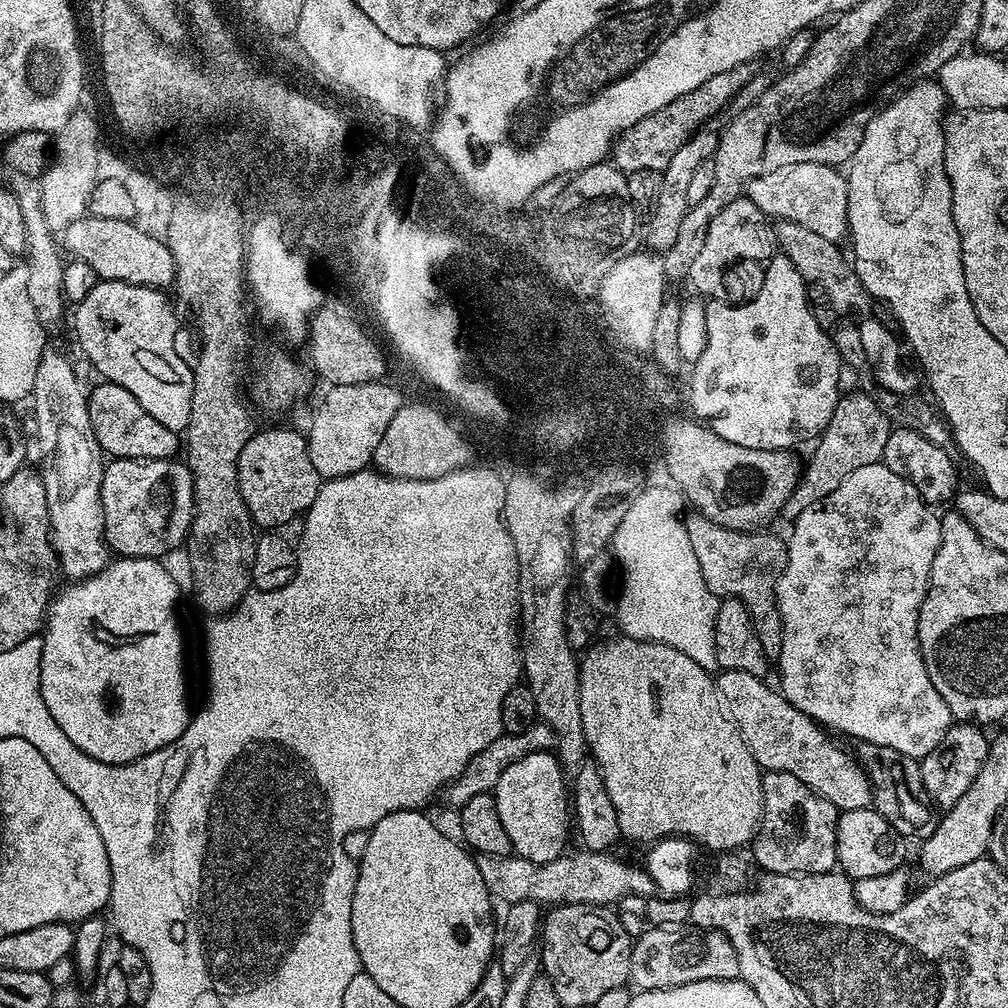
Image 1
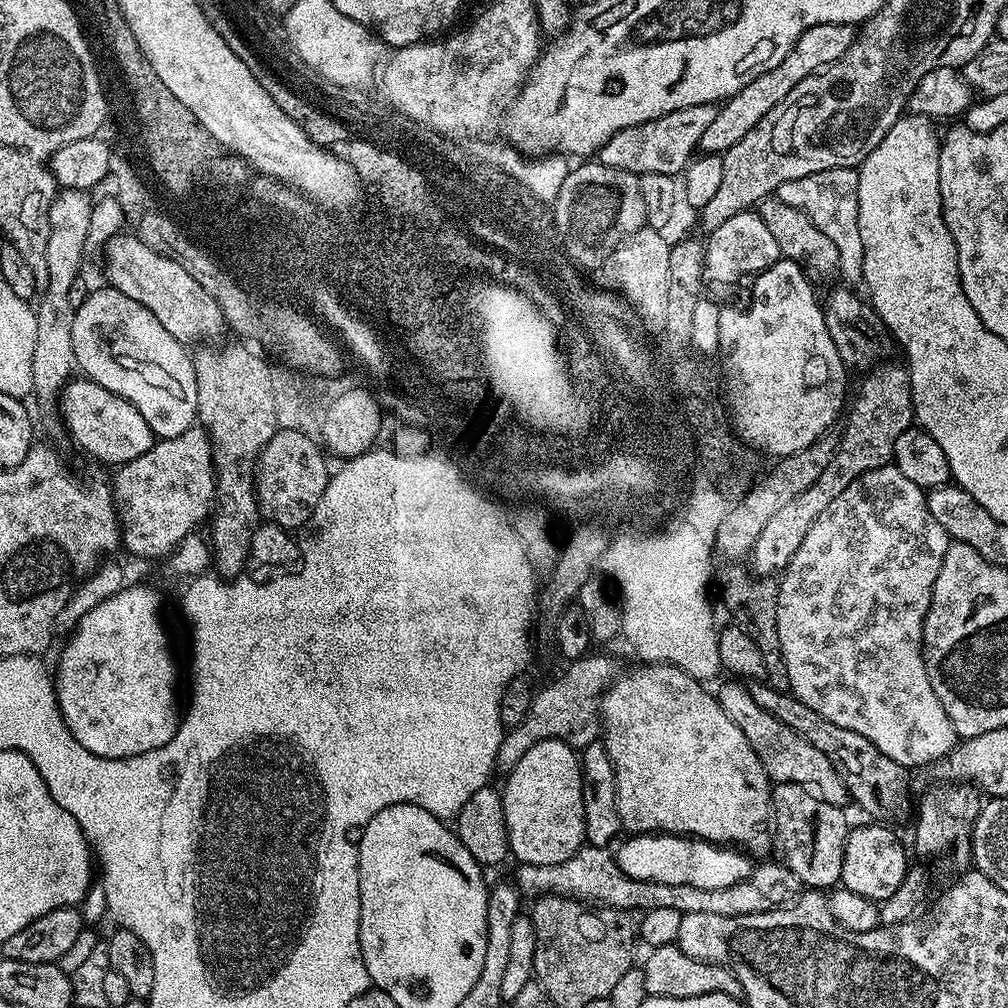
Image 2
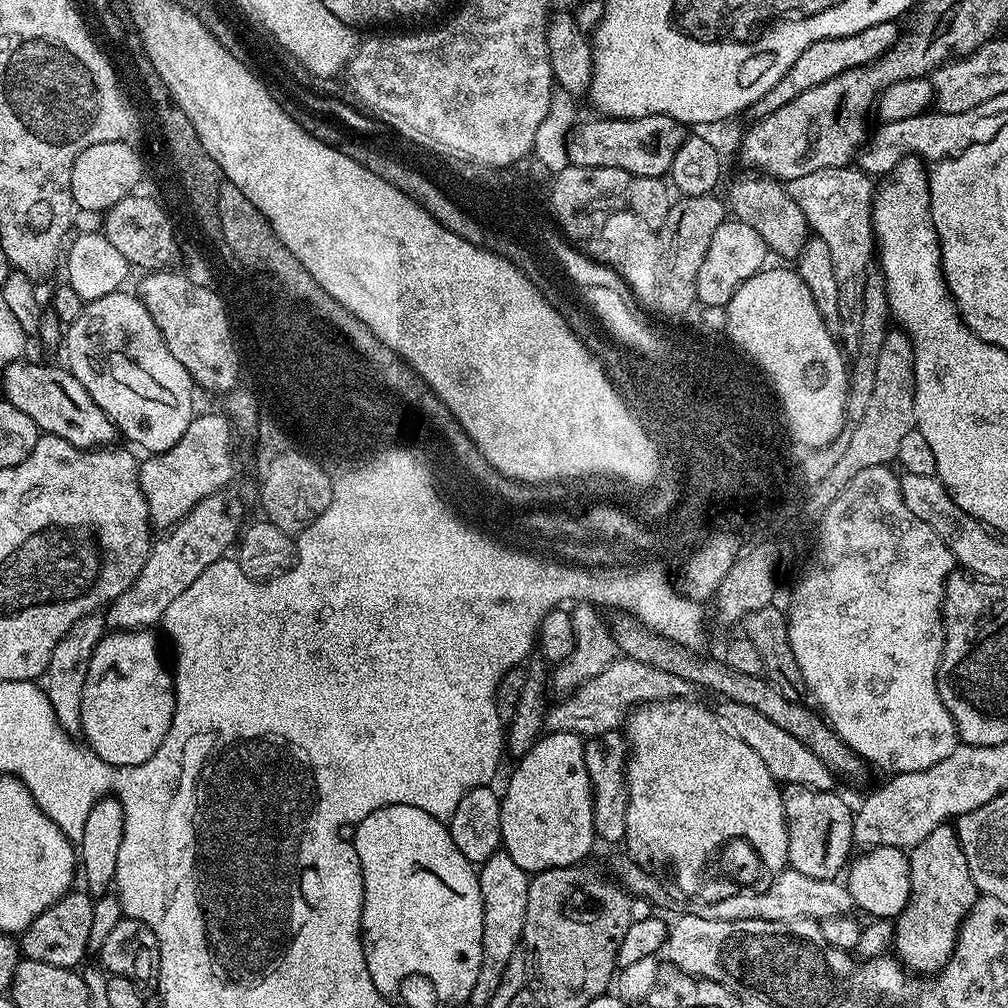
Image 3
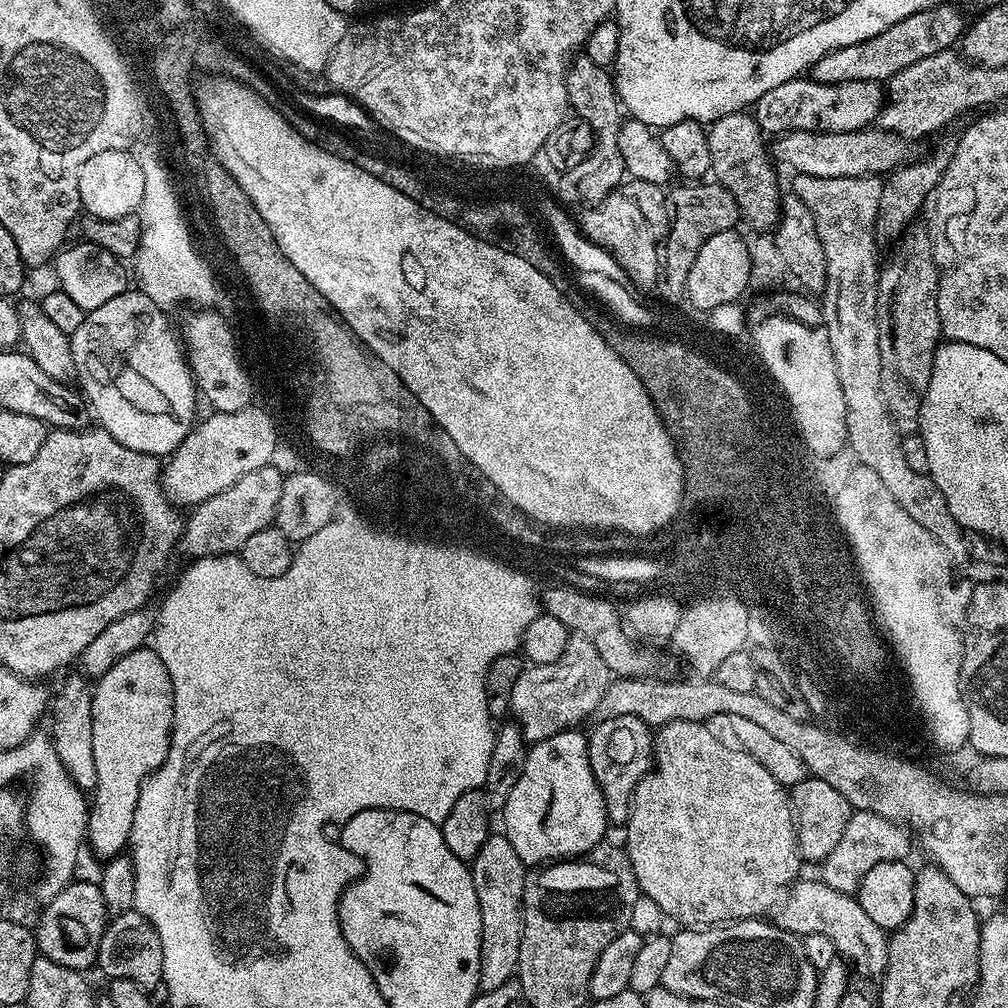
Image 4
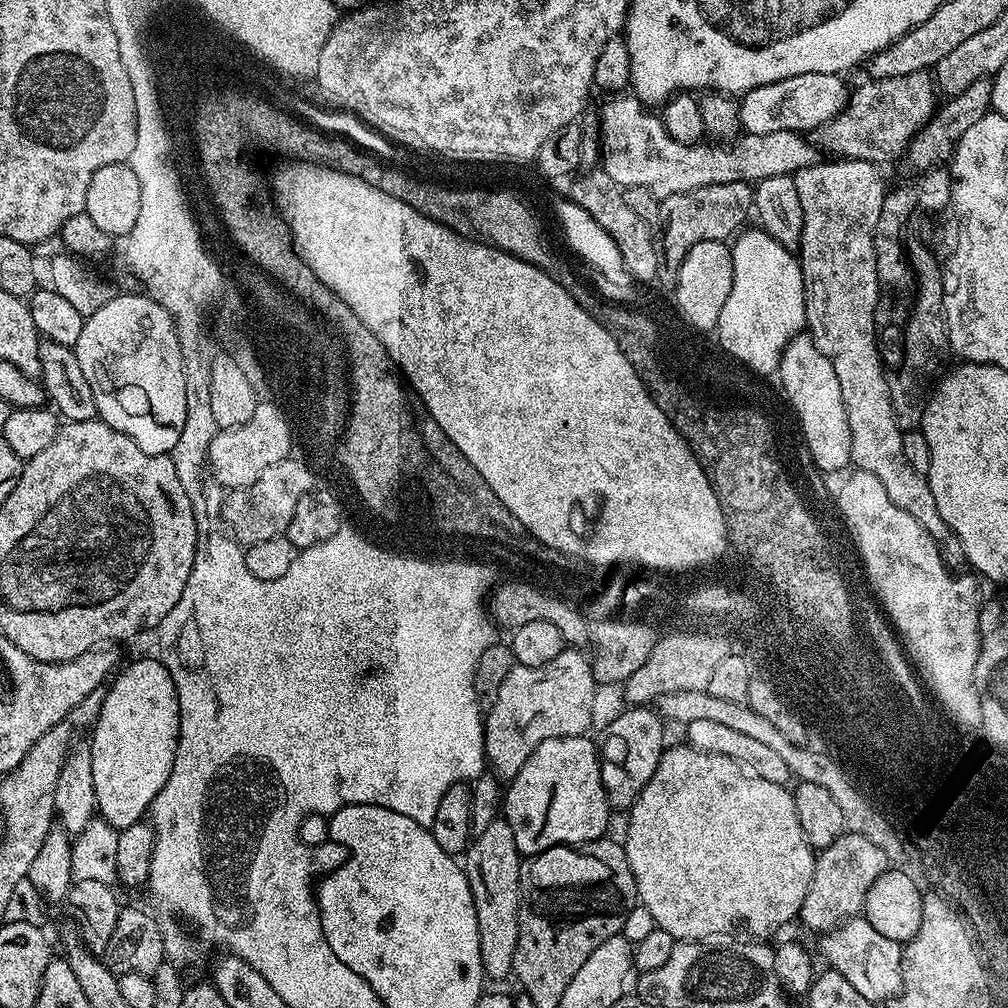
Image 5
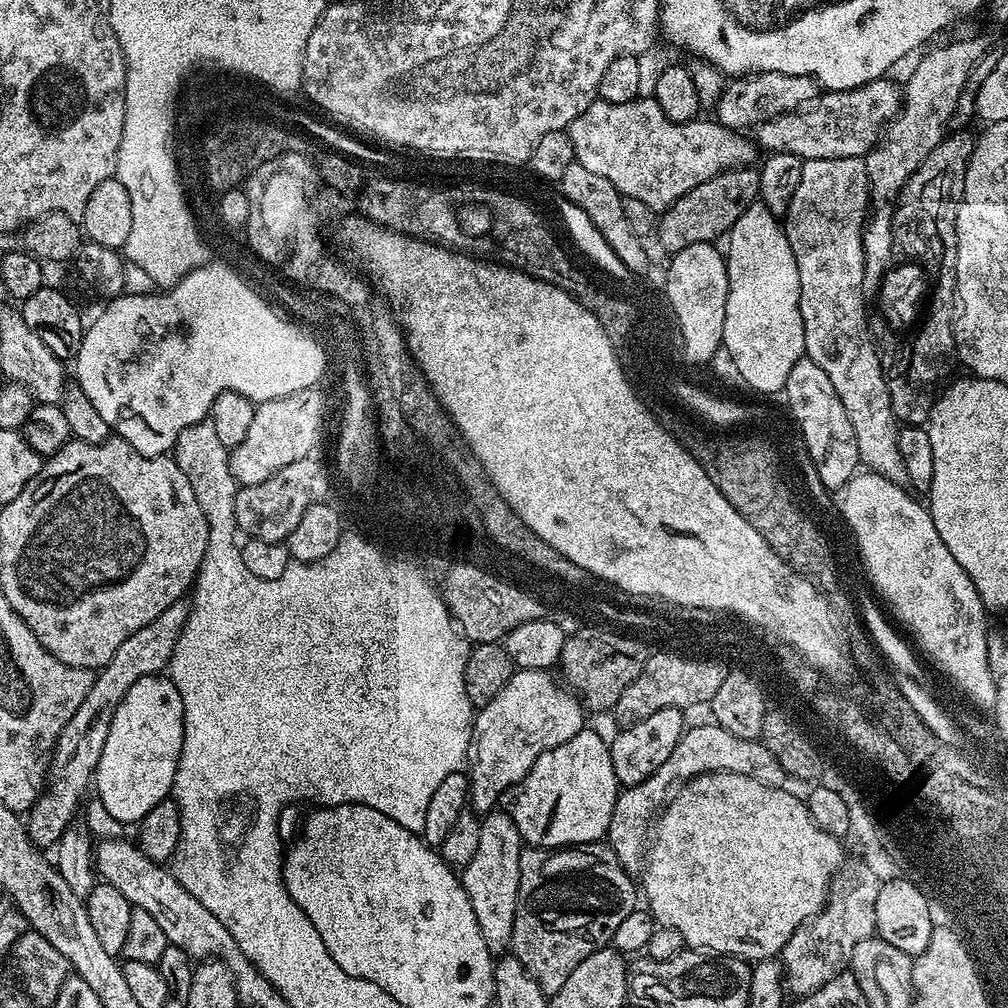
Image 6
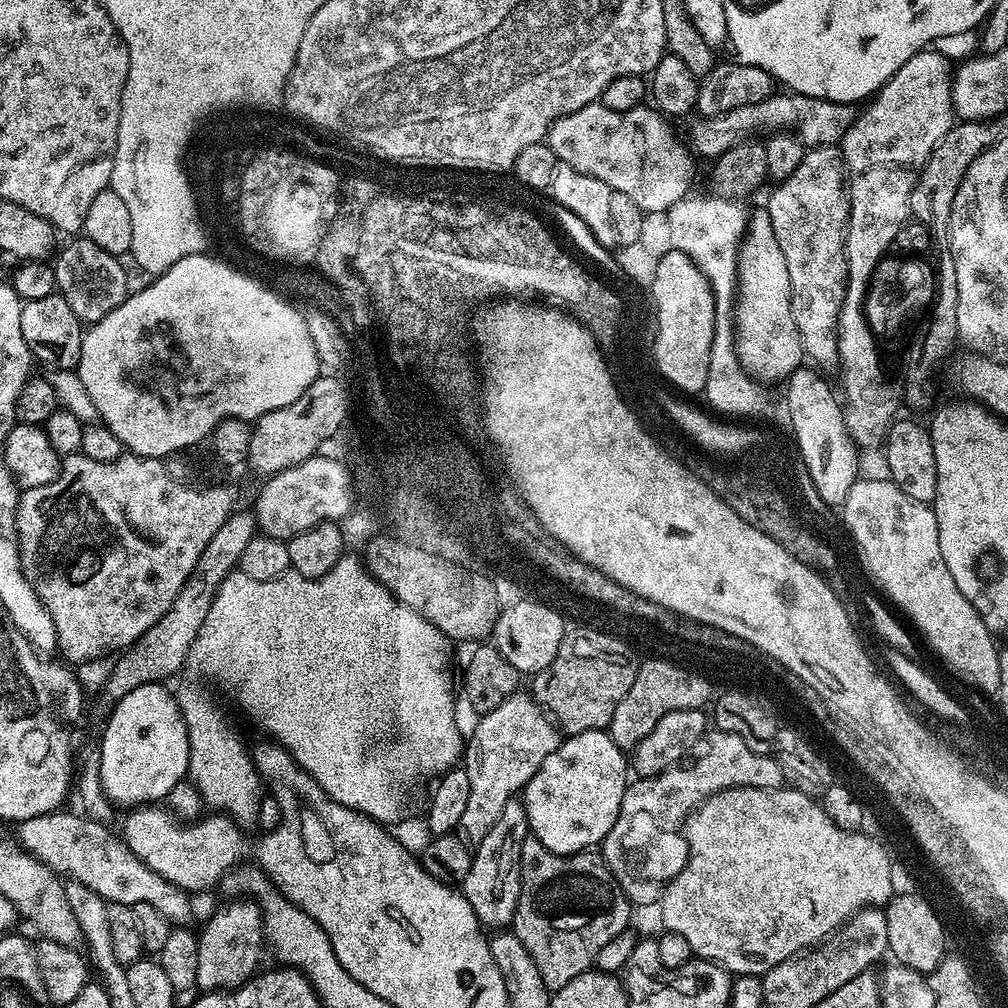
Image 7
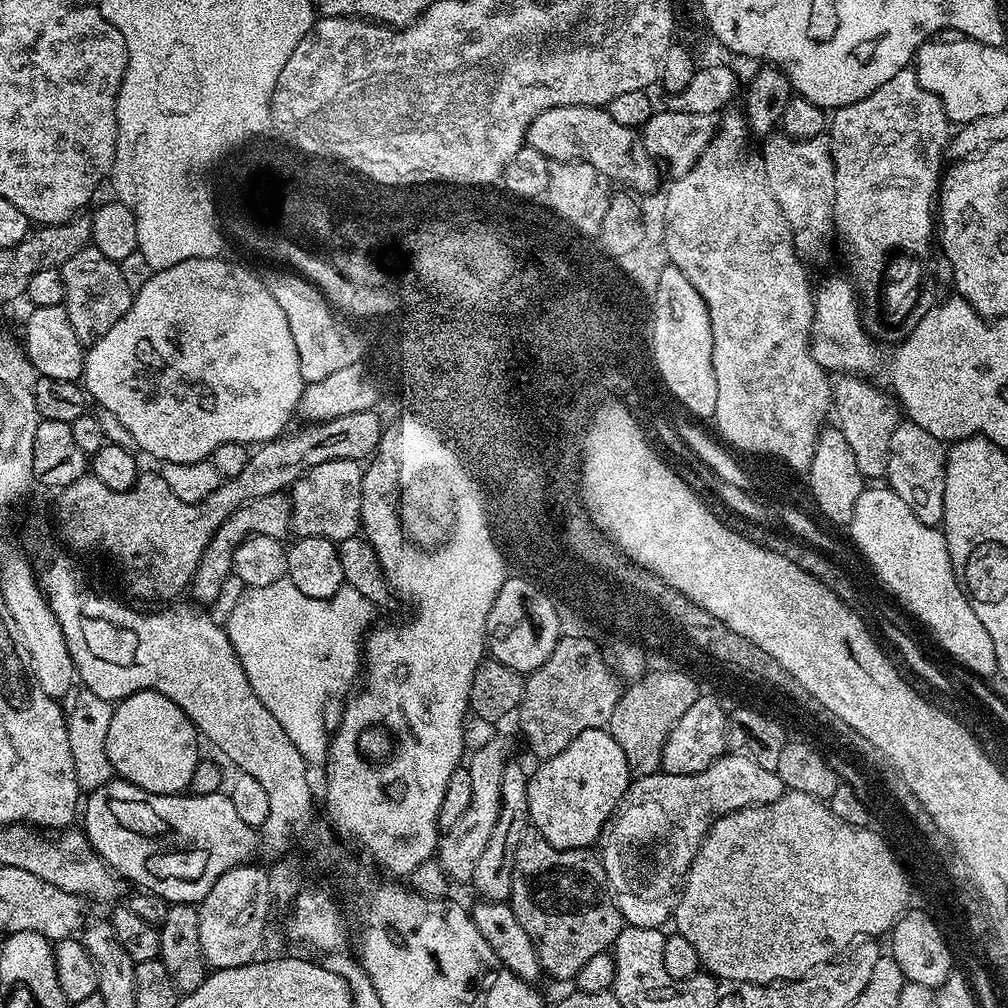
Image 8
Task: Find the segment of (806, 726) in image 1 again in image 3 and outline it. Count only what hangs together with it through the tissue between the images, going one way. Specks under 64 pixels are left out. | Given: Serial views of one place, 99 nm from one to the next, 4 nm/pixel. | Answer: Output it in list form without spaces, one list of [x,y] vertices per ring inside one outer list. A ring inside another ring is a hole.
[[[724,700],[721,705],[718,708],[720,723],[737,740],[746,742],[746,746],[750,746],[750,750],[754,750],[754,754],[758,754],[762,762],[766,762],[766,770],[770,770],[770,774],[781,785],[801,784],[807,788],[815,788],[817,792],[833,791],[832,771],[801,740],[794,738],[794,734],[786,734],[786,730],[782,730],[782,726],[774,726],[774,722],[766,718],[766,714],[758,714],[758,710],[742,706],[742,702]]]

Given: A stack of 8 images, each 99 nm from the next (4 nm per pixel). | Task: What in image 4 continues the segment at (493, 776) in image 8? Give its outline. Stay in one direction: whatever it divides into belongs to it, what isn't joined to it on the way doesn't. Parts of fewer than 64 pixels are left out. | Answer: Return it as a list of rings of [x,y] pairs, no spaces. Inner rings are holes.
[[[572,634],[558,662],[531,665],[518,682],[514,682],[510,712],[513,717],[516,715],[515,723],[526,741],[545,740],[559,732],[575,729],[587,716],[591,717],[598,702],[602,702],[602,694],[606,694],[609,683],[608,667],[594,642]]]

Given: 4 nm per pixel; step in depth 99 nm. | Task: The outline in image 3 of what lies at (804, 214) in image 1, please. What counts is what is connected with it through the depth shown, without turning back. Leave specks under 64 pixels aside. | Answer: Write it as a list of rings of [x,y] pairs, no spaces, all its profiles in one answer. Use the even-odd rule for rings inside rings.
[[[859,167],[819,168],[810,174],[792,176],[786,187],[790,198],[801,207],[808,227],[830,248],[834,270],[839,276],[840,290],[845,301],[861,295],[866,266],[874,260],[872,230],[872,198],[874,180]]]

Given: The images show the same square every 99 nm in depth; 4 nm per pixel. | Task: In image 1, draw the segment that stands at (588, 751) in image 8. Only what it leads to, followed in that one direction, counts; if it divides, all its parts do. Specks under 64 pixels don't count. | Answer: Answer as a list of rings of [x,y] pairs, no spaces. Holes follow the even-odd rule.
[[[551,751],[531,752],[526,754],[526,758],[518,758],[514,766],[506,766],[506,770],[502,770],[502,778],[498,778],[494,795],[498,806],[498,818],[502,818],[506,834],[510,834],[515,855],[530,862],[554,862],[558,857],[565,855],[568,828],[570,832],[570,788],[560,761]]]

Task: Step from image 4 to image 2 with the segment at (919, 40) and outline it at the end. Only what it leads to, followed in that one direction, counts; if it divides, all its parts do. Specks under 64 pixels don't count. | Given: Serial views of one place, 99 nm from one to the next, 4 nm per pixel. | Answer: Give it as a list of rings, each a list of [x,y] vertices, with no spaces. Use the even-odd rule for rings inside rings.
[[[820,23],[808,27],[778,66],[742,86],[738,94],[717,107],[714,122],[710,122],[710,126],[706,126],[702,133],[699,151],[704,154],[723,154],[730,150],[730,146],[734,146],[734,142],[742,142],[742,138],[746,138],[750,130],[754,130],[754,126],[758,126],[758,122],[770,114],[770,110],[787,101],[790,90],[794,90],[802,79],[837,61],[856,40],[857,31],[855,25],[844,23]]]

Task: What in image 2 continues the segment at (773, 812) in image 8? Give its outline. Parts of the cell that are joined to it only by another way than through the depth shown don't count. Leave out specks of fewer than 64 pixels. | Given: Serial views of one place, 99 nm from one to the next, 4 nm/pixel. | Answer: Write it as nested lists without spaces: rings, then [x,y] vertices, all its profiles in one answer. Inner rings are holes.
[[[645,663],[640,667],[644,668],[632,668],[629,672],[621,671],[600,700],[602,743],[610,754],[610,762],[614,766],[614,778],[618,790],[618,814],[623,831],[628,834],[671,833],[711,842],[731,842],[733,845],[747,850],[753,857],[762,855],[767,848],[770,848],[770,828],[769,825],[767,828],[764,823],[767,820],[769,823],[772,812],[773,785],[769,781],[758,754],[754,754],[750,742],[746,742],[746,734],[742,734],[742,730],[738,726],[734,726],[734,722],[730,722],[726,710],[722,710],[722,706],[716,701],[715,695],[711,691],[708,693],[704,689],[707,687],[701,681],[696,680],[690,674],[686,674],[675,664]]]

